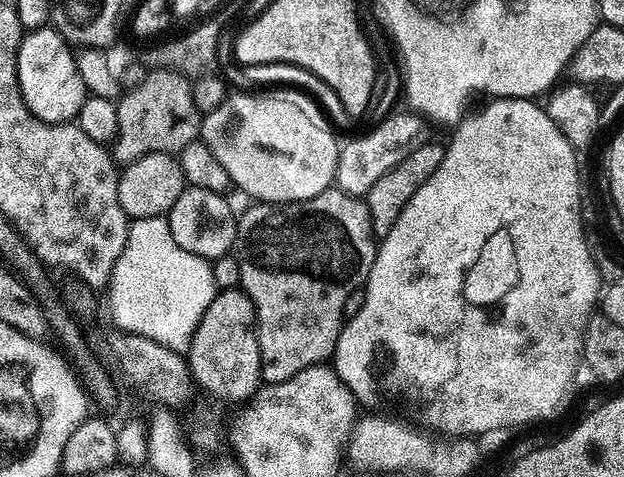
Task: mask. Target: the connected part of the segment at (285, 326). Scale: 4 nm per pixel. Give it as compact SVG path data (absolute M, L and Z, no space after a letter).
M330 186L326 192L315 194L315 198L307 198L295 204L278 206L268 202L257 202L252 206L254 208L249 208L242 216L240 213L236 217L236 236L233 248L241 271L239 288L249 296L254 306L258 348L261 351L261 379L265 384L278 384L295 374L299 374L299 370L307 370L316 364L325 364L332 357L333 351L337 349L337 336L341 332L343 321L346 319L344 303L347 301L347 294L351 294L351 290L362 287L365 279L369 277L369 271L375 262L378 241L373 235L371 214L364 199L342 192L336 186Z

